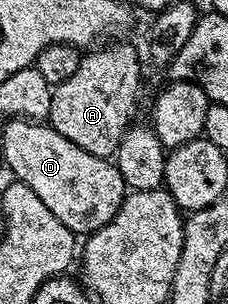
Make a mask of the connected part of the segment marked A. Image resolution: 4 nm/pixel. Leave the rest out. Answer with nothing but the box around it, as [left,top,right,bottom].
[47,43,140,158]

